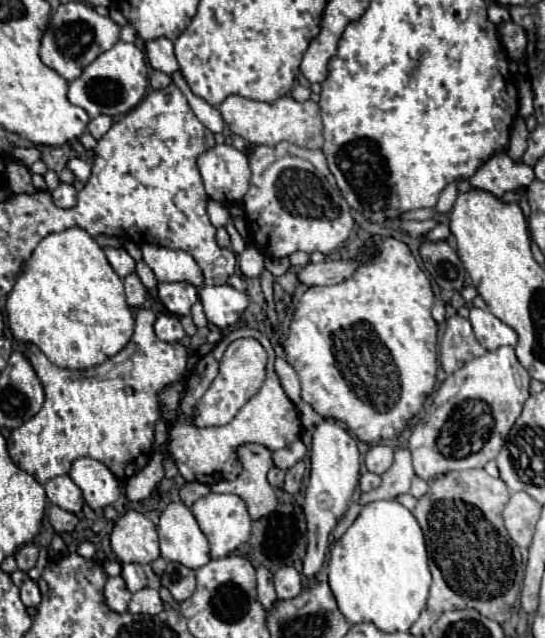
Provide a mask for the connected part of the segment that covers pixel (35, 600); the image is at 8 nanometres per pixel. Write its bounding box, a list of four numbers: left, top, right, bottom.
[21,578,41,606]

